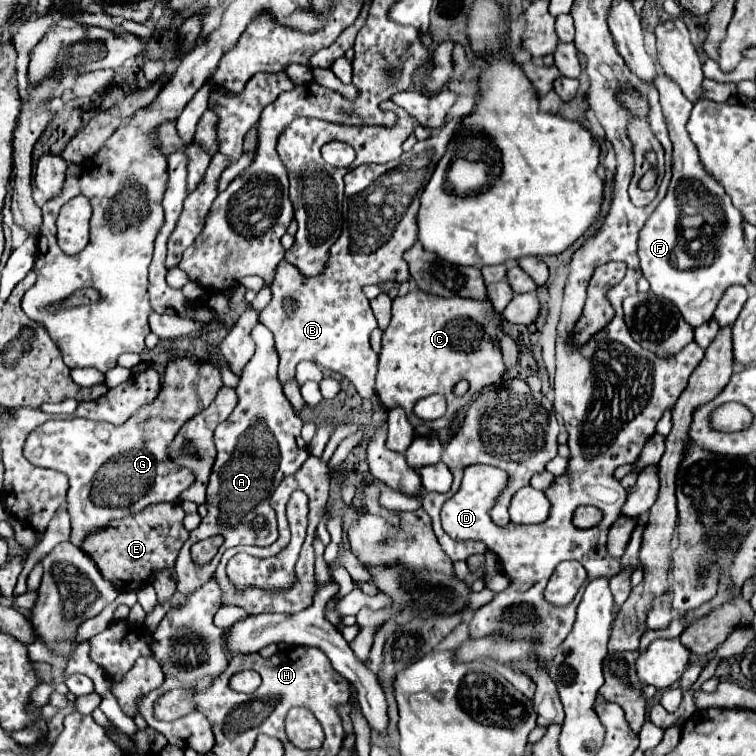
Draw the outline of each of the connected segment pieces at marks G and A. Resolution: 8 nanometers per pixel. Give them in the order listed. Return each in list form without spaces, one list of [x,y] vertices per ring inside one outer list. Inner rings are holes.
[[[177,357],[165,365],[163,377],[161,377],[161,391],[151,401],[145,403],[133,413],[123,425],[117,427],[105,427],[105,423],[91,423],[89,435],[81,435],[81,419],[71,421],[47,421],[37,431],[33,431],[25,443],[25,457],[37,465],[37,467],[49,467],[63,471],[69,477],[69,493],[67,493],[67,513],[71,517],[71,537],[69,541],[81,549],[83,541],[101,529],[109,525],[113,519],[123,519],[131,515],[133,511],[139,513],[149,505],[157,503],[177,503],[181,491],[189,489],[195,481],[195,473],[191,469],[185,469],[169,457],[167,449],[171,441],[175,439],[177,431],[199,411],[211,405],[219,389],[223,387],[221,371],[213,363],[201,363],[193,357]]]
[[[259,323],[253,329],[253,341],[257,343],[257,351],[243,369],[237,387],[239,403],[235,411],[229,415],[229,419],[221,423],[215,431],[217,459],[209,477],[211,481],[207,485],[207,515],[201,521],[201,525],[191,531],[191,537],[181,547],[176,559],[177,583],[183,583],[183,597],[189,597],[193,591],[203,587],[213,577],[221,555],[229,547],[237,545],[267,547],[278,538],[275,511],[269,503],[271,493],[289,473],[295,473],[301,467],[301,463],[309,457],[307,443],[301,437],[303,421],[297,417],[289,399],[283,395],[283,387],[277,383],[279,359],[273,347],[273,333]],[[255,517],[267,519],[265,525],[253,527]],[[215,535],[223,535],[223,545],[219,547],[219,553],[207,567],[195,567],[189,555],[191,545]]]

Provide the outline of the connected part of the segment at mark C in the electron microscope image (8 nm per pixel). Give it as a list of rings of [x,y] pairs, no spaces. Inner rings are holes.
[[[411,291],[403,297],[393,299],[393,317],[389,327],[383,331],[381,353],[379,353],[379,371],[377,371],[377,395],[387,409],[403,407],[411,425],[427,425],[433,431],[447,427],[453,419],[455,411],[467,405],[473,399],[473,393],[479,393],[483,387],[493,385],[501,379],[505,365],[501,361],[501,349],[497,347],[497,327],[491,317],[491,303],[477,303],[475,299],[437,299],[433,295],[425,295],[423,291]],[[467,380],[469,391],[463,397],[453,393],[453,387],[459,381]],[[425,395],[443,395],[447,399],[447,413],[437,421],[423,421],[413,415],[415,403]]]

